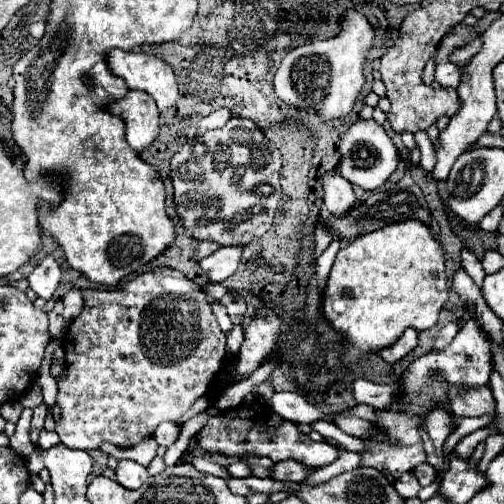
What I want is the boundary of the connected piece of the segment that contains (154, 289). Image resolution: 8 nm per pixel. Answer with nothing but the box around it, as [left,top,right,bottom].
[56,267,226,451]

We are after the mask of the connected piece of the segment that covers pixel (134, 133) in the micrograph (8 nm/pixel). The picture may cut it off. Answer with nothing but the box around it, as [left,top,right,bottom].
[108,91,160,151]

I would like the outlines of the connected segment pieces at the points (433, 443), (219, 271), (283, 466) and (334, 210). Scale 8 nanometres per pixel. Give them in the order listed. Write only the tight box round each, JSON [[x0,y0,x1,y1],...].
[[418,405,458,479],[200,247,244,283],[270,459,312,483],[322,169,360,219]]

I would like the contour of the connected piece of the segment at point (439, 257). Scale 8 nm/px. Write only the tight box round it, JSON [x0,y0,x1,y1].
[322,219,450,363]

